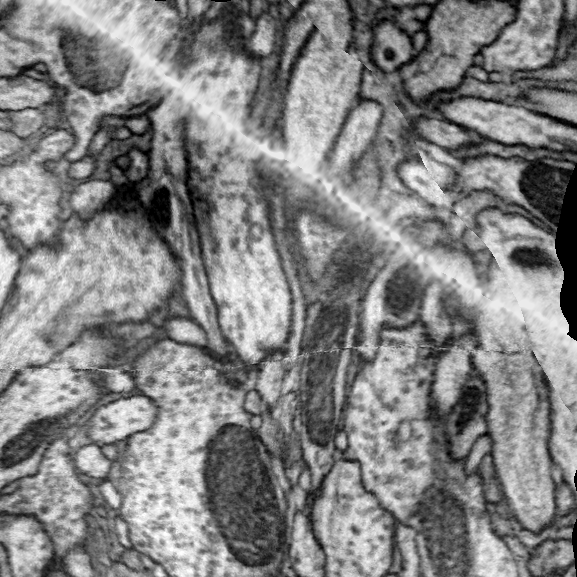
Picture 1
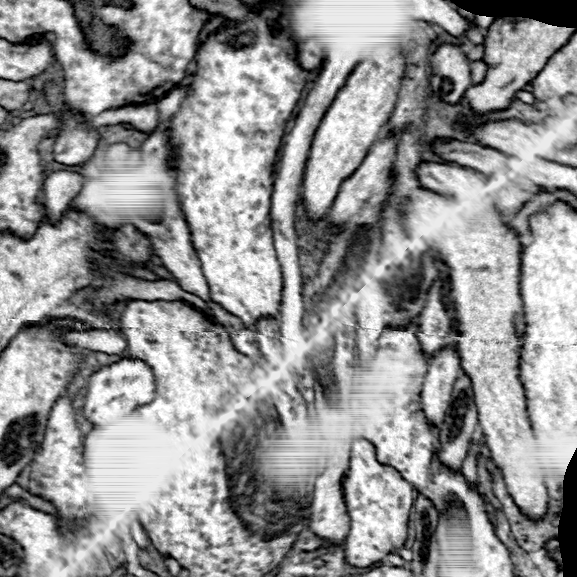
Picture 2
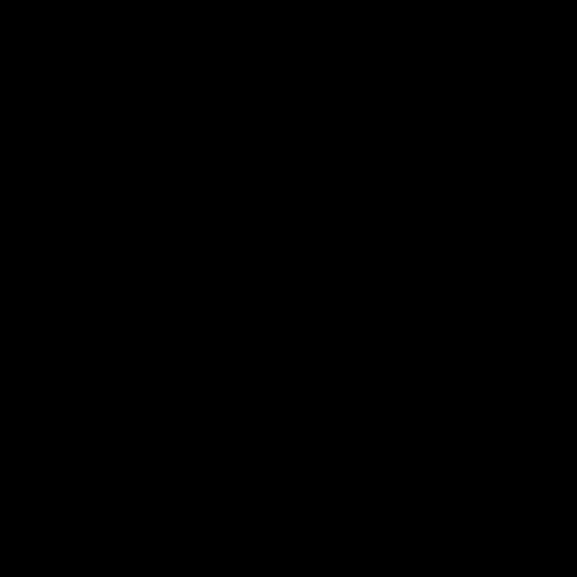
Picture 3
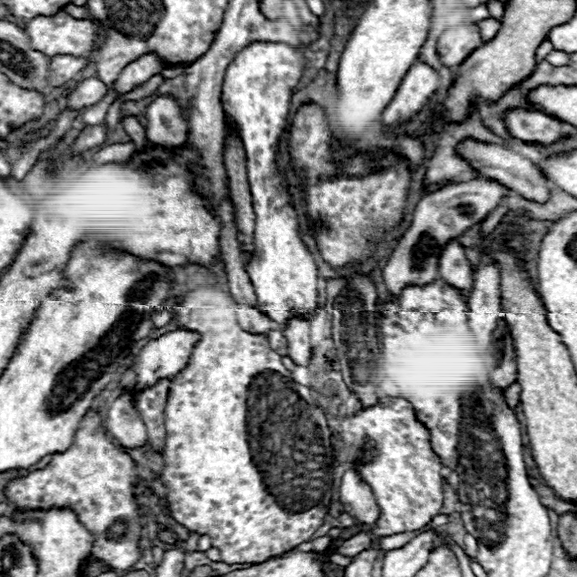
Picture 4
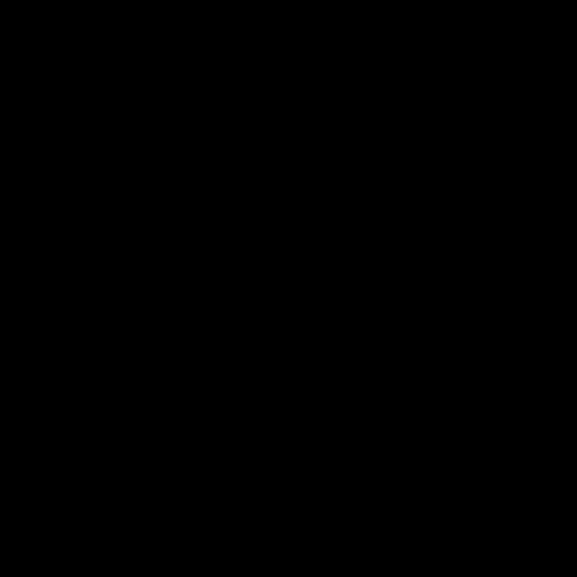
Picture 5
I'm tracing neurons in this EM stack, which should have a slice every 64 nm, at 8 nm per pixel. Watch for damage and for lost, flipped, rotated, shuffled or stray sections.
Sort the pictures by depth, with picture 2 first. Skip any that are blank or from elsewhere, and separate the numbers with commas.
2, 1, 4

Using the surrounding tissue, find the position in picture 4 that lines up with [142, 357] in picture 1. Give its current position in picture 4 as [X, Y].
[169, 294]

